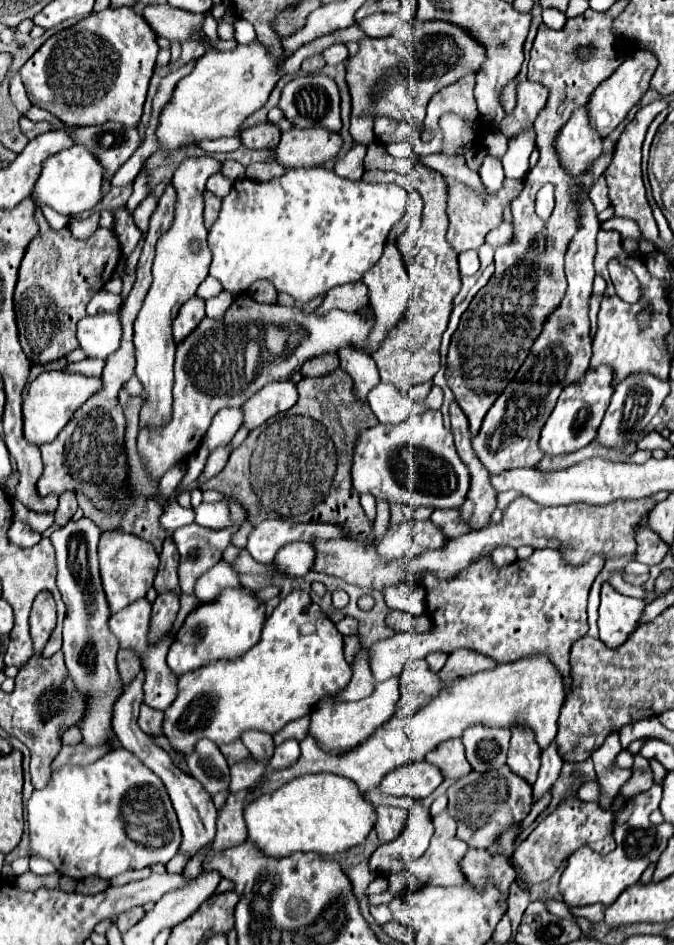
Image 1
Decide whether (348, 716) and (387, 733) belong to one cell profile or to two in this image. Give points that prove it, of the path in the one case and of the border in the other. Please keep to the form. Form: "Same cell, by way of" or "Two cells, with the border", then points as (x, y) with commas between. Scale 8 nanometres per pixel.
Two cells, with the border (337, 755), (343, 755), (344, 752), (351, 751), (352, 748), (364, 743), (364, 740), (367, 740), (382, 724), (387, 723), (394, 714)

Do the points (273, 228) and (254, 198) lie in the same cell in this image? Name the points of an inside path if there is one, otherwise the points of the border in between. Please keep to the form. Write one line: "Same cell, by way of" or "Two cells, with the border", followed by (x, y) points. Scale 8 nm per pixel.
Same cell, by way of (269, 211)

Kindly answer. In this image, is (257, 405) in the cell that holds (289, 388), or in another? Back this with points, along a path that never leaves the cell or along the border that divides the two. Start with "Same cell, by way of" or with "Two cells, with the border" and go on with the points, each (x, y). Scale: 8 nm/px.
Same cell, by way of (272, 392)

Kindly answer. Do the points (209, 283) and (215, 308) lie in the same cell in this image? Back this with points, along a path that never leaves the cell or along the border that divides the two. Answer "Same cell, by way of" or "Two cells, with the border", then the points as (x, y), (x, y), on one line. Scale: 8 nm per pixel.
Two cells, with the border (205, 301), (209, 300), (210, 298), (214, 298), (214, 296), (218, 296), (218, 294), (221, 294), (224, 291)

